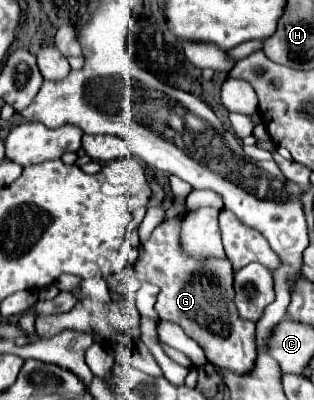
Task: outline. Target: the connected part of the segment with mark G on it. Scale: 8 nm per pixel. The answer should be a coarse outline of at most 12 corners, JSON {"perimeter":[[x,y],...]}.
{"perimeter":[[177,216],[137,266],[161,288],[159,320],[179,324],[209,362],[249,374],[255,322],[241,320],[229,260],[179,248]]}

